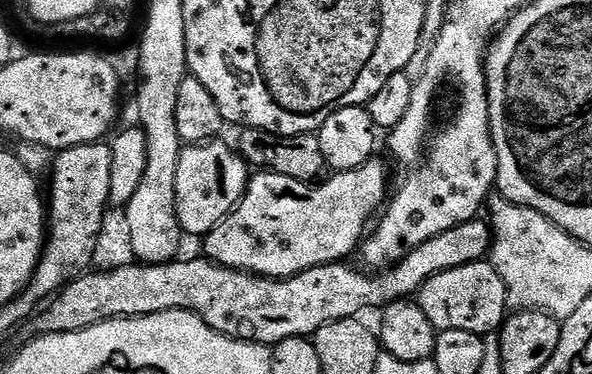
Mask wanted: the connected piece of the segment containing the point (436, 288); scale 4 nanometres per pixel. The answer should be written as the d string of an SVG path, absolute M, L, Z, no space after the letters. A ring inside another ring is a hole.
M487 260L466 263L466 267L454 267L450 271L442 271L434 275L421 287L418 303L422 311L426 311L426 319L434 323L437 331L470 331L481 335L492 335L504 324L510 313L506 283L502 283L502 275Z

